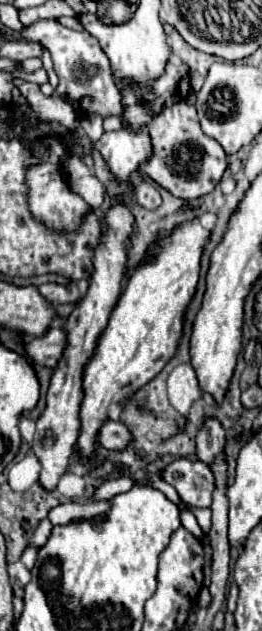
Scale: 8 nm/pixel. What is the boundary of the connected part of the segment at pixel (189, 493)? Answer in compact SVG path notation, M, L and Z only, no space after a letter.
M179 458L171 462L163 478L179 492L181 500L185 500L193 508L209 508L211 506L211 492L215 488L211 470L207 464L199 460L189 460L189 458Z

